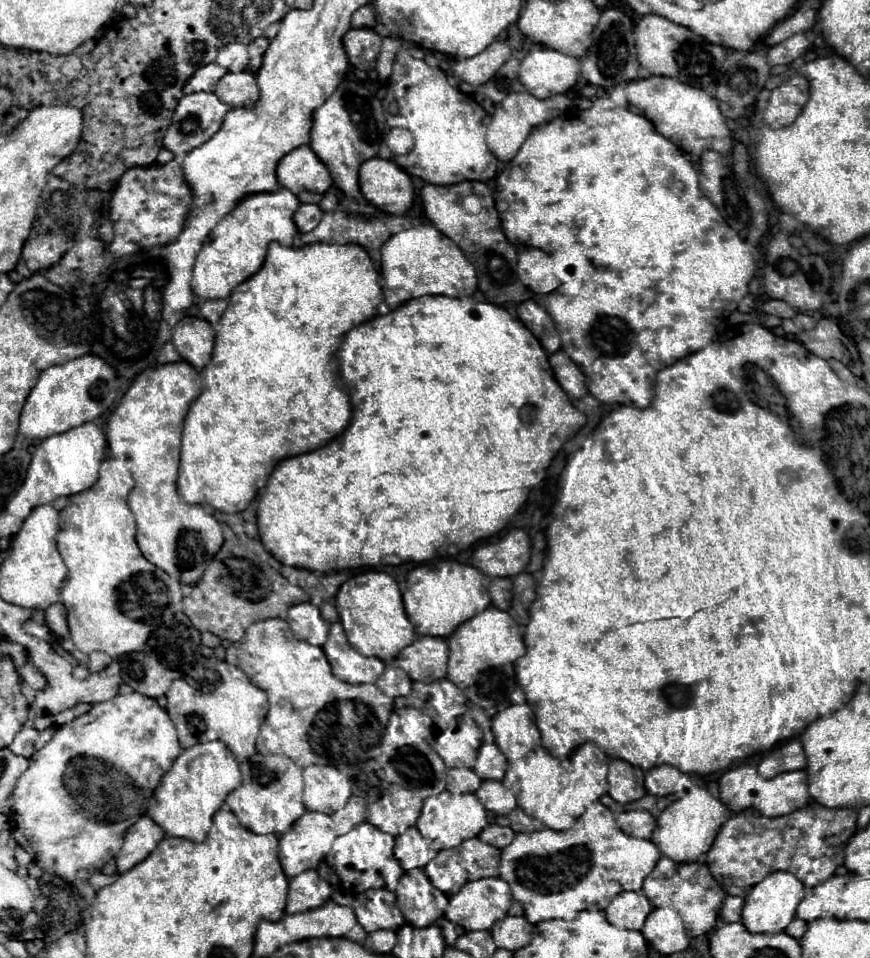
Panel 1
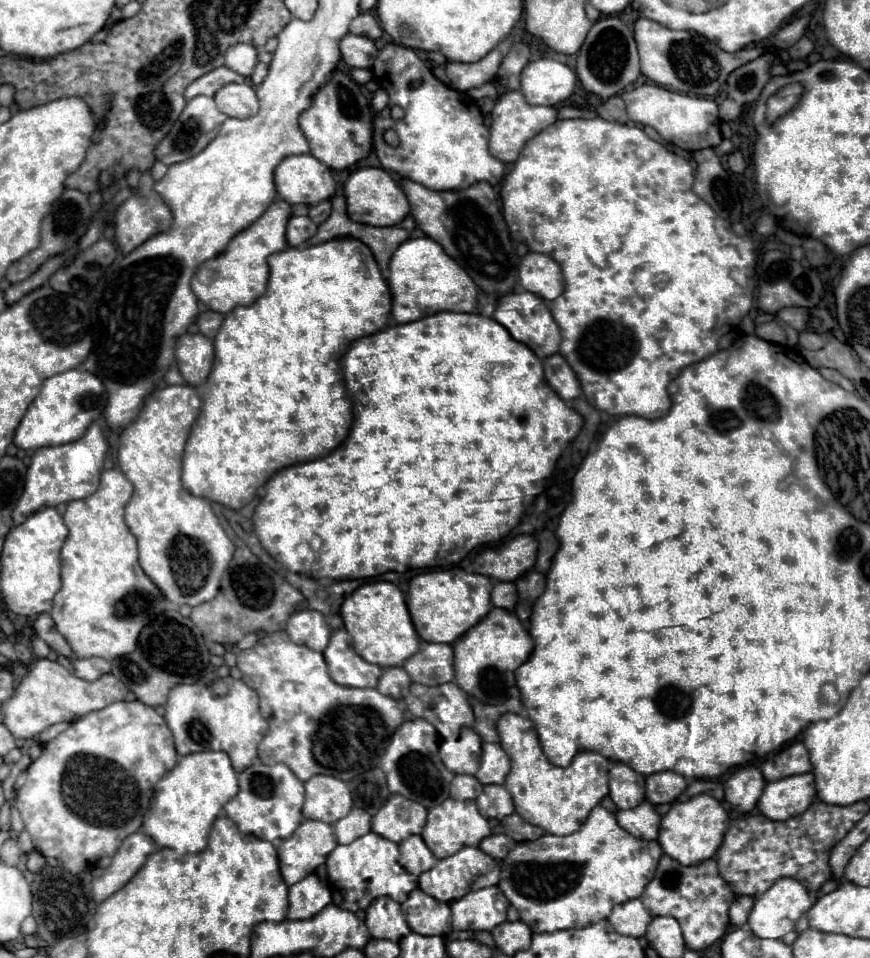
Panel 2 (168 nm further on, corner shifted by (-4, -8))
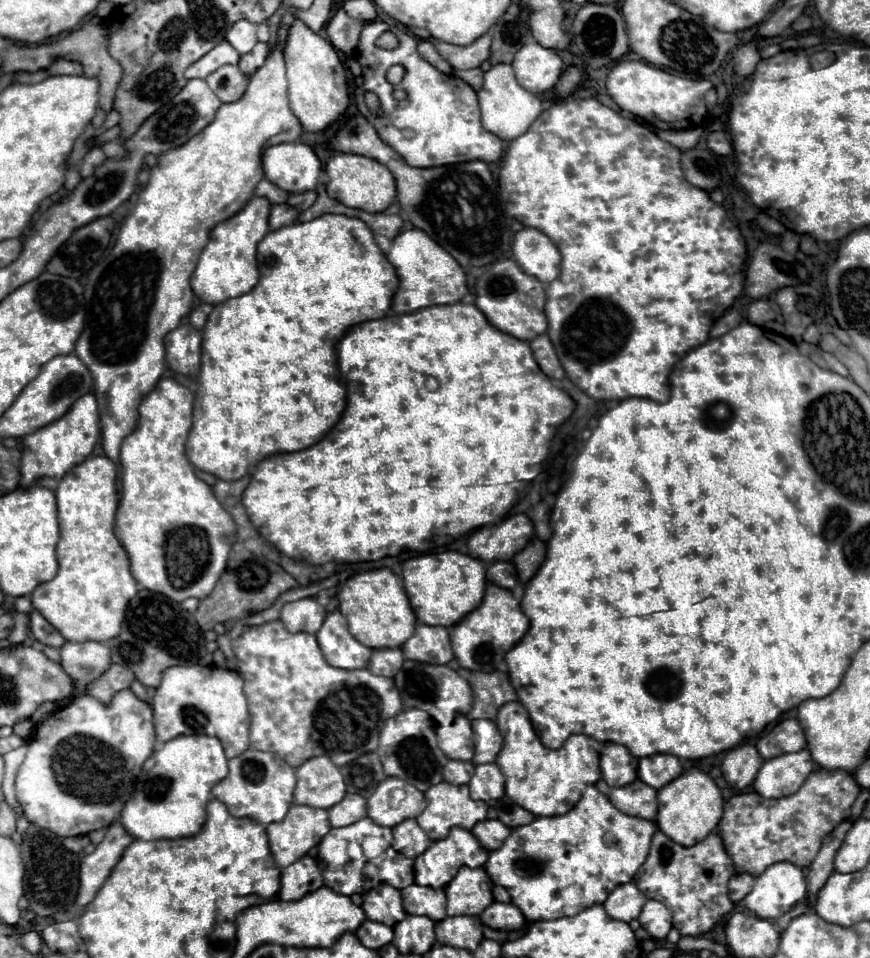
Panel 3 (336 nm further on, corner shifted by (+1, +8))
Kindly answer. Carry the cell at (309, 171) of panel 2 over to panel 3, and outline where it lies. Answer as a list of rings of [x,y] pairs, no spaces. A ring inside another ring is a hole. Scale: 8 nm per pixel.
[[[304,142],[276,144],[264,150],[264,178],[290,194],[314,190],[322,172],[322,164],[314,150]]]

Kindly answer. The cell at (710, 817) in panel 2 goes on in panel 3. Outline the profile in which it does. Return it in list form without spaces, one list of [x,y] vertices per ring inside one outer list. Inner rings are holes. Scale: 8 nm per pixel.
[[[690,768],[684,774],[680,774],[676,780],[666,784],[658,790],[658,816],[656,824],[658,828],[672,840],[684,846],[692,846],[700,840],[704,840],[720,822],[722,818],[722,806],[724,798],[716,782],[702,770]]]

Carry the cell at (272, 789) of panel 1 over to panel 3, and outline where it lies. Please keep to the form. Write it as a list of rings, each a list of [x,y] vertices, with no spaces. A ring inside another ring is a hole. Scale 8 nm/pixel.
[[[250,748],[240,756],[232,758],[228,762],[228,768],[228,776],[212,788],[212,794],[228,806],[228,812],[232,812],[232,816],[246,816],[260,824],[280,822],[286,816],[288,808],[292,806],[292,796],[296,788],[296,776],[292,766],[288,766],[272,752],[260,752]]]

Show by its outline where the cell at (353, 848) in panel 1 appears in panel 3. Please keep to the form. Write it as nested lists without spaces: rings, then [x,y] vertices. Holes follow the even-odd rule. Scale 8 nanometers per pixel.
[[[362,818],[344,828],[332,828],[318,844],[318,866],[322,870],[324,884],[344,896],[366,894],[368,888],[378,884],[392,884],[398,890],[414,884],[412,860],[390,848],[392,842],[392,829],[374,824],[370,818]]]

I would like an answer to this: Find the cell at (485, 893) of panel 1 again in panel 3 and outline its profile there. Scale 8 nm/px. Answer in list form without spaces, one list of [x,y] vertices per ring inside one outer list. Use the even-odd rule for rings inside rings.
[[[460,868],[444,892],[448,896],[448,916],[478,916],[484,908],[488,908],[488,904],[494,902],[492,880],[484,868]]]

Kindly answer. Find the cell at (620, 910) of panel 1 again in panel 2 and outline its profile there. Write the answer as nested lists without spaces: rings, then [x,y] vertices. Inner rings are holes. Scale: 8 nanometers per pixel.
[[[629,900],[629,902],[619,904],[617,908],[613,908],[613,912],[609,916],[609,922],[619,934],[641,938],[647,932],[647,926],[649,926],[651,918],[653,916],[645,910],[641,900]]]

